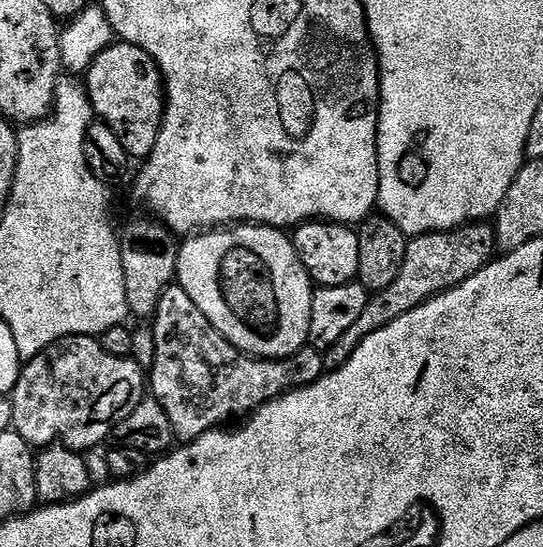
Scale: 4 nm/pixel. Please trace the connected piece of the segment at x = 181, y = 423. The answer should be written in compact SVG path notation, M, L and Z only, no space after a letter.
M173 283L166 291L162 291L162 299L158 299L151 327L154 331L154 363L150 370L150 397L151 400L162 403L162 411L166 411L166 416L170 418L173 434L184 443L231 422L228 421L231 417L247 418L267 401L280 397L289 389L313 385L326 372L323 352L311 347L299 349L294 359L261 359L241 353L238 347L231 345L212 326L210 319L206 319L206 315L202 315L198 307L194 307L194 299L190 299L190 295L186 295L186 291L178 283Z

